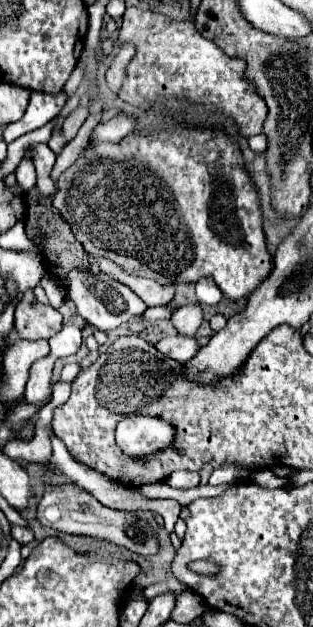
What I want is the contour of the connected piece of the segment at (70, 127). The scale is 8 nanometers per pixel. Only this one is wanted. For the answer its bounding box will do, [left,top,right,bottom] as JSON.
[63,106,89,140]

